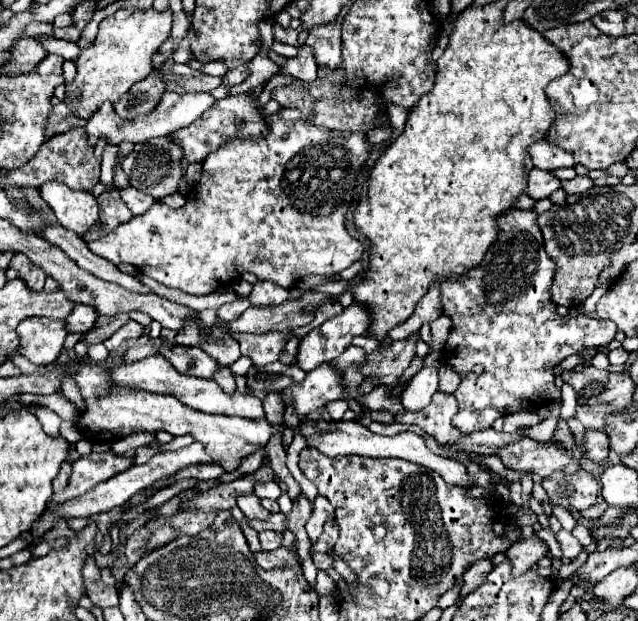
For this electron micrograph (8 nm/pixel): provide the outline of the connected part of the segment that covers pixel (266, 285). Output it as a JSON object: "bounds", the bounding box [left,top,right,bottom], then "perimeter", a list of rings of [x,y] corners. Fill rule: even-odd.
{"bounds":[250,280,290,306],"perimeter":[[[258,280],[250,292],[250,300],[254,306],[272,306],[282,304],[290,294],[290,288],[282,288],[272,280]]]}

